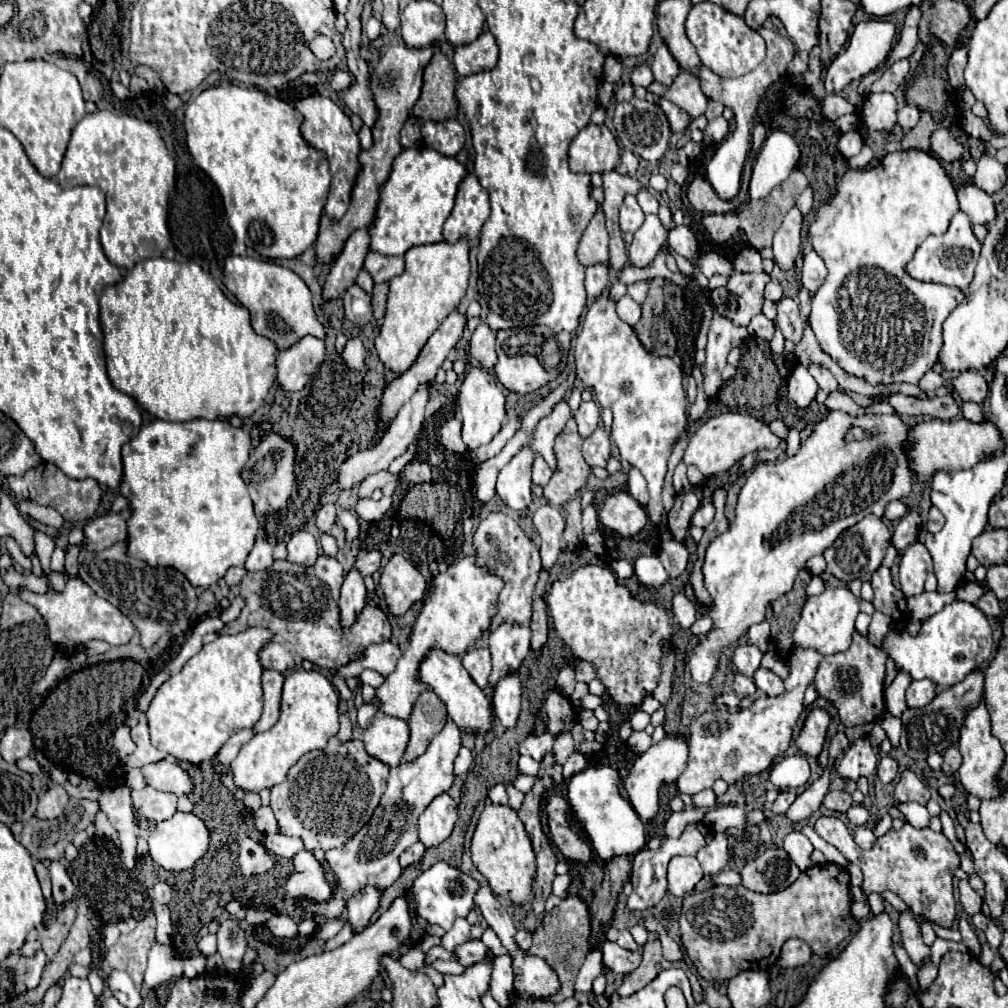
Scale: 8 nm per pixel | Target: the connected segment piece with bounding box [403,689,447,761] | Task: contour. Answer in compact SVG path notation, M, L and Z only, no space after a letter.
M431 689L423 691L407 721L407 725L411 729L411 739L409 739L403 759L411 761L411 759L417 759L419 755L423 755L423 751L427 751L431 739L443 729L445 721L447 721L445 703Z

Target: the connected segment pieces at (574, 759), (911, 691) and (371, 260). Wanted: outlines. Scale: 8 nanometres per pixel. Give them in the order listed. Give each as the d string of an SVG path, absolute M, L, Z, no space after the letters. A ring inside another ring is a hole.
M573 753L569 759L567 759L567 763L563 765L563 777L565 779L569 779L575 775L575 773L579 773L585 770L587 767L587 761L581 753Z
M929 679L911 681L911 685L907 689L907 707L911 707L911 709L925 707L927 703L931 703L933 697L935 697L935 685Z
M369 251L365 257L365 269L371 273L375 283L389 281L389 279L401 275L403 267L405 267L403 257L389 257L389 255L381 255L377 251Z

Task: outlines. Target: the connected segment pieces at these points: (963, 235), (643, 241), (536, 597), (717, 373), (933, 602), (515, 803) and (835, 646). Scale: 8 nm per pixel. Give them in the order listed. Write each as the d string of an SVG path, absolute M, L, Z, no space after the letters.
M957 213L955 223L949 225L949 231L945 235L941 235L939 239L925 239L917 247L913 259L907 263L905 271L907 271L907 275L911 275L913 279L919 279L919 281L943 283L943 285L959 287L961 291L967 291L969 283L973 281L979 251L981 251L981 243L973 235L969 217L965 213Z
M647 215L639 231L635 233L633 243L629 245L629 259L633 267L647 267L657 257L659 249L667 245L669 229L659 221L657 215Z
M541 571L539 581L535 585L535 593L533 593L533 615L531 615L531 649L539 651L545 643L547 643L547 605L545 605L545 589L547 589L547 579L549 575L545 571Z
M713 315L711 329L709 329L709 343L707 343L707 359L703 365L703 389L705 395L713 397L723 379L721 371L727 365L727 355L733 347L739 347L749 337L745 327L737 327L727 319Z
M921 593L921 595L913 595L907 599L907 609L909 609L909 617L917 619L917 621L925 621L931 615L935 615L937 611L941 611L943 605L951 603L955 599L955 593Z
M507 785L507 795L509 795L509 807L511 807L513 811L519 811L521 805L523 805L525 793L521 793L521 791L515 789L513 785Z
M827 587L821 595L809 597L801 619L797 623L797 629L793 633L793 639L801 647L815 647L823 655L833 655L839 651L847 651L851 645L851 635L855 631L855 619L861 611L861 599L851 593L849 587Z

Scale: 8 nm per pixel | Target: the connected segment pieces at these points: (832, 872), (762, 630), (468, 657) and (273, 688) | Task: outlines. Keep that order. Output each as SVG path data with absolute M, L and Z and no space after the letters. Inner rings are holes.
M825 863L803 871L791 887L779 893L753 893L741 885L691 893L683 899L677 921L681 943L699 975L707 981L725 981L747 969L759 967L765 971L775 965L781 945L789 937L807 941L819 957L827 959L853 925L849 905L849 873L839 865ZM837 877L841 877L841 883Z
M763 621L759 625L753 625L747 633L745 643L755 643L755 647L761 649L761 653L767 653L769 651L769 623Z
M471 649L463 655L463 667L469 671L473 681L483 689L491 675L491 653L487 649Z
M263 671L263 697L265 697L265 707L261 719L255 723L253 731L263 733L271 729L279 721L281 713L281 691L283 691L283 675L277 671Z

